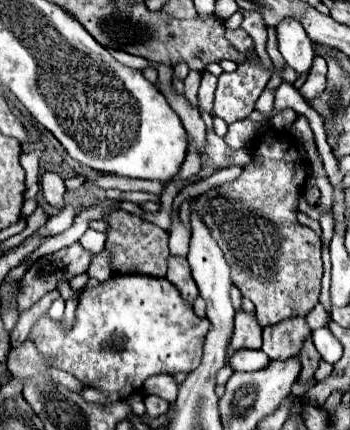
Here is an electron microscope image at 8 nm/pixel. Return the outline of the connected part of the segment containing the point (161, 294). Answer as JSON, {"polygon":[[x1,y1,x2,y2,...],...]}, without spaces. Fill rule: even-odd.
{"polygon":[[114,274,104,284,96,288,82,290,76,310,76,324,70,330,60,328,60,322,54,322,44,314,30,332,30,338,36,340,36,346,44,356,54,358,52,364,64,372,76,376,84,386,102,390,110,402,124,400,128,394,142,388,144,380,154,374,176,374,192,372,200,366,202,346,208,330,212,328,208,318,198,318,190,302,186,302,178,288,166,278,142,276,142,274]]}

